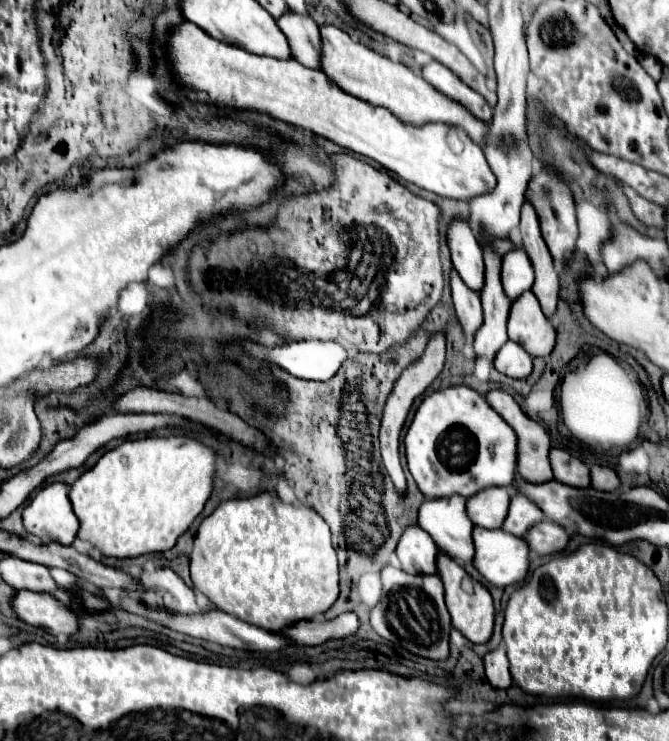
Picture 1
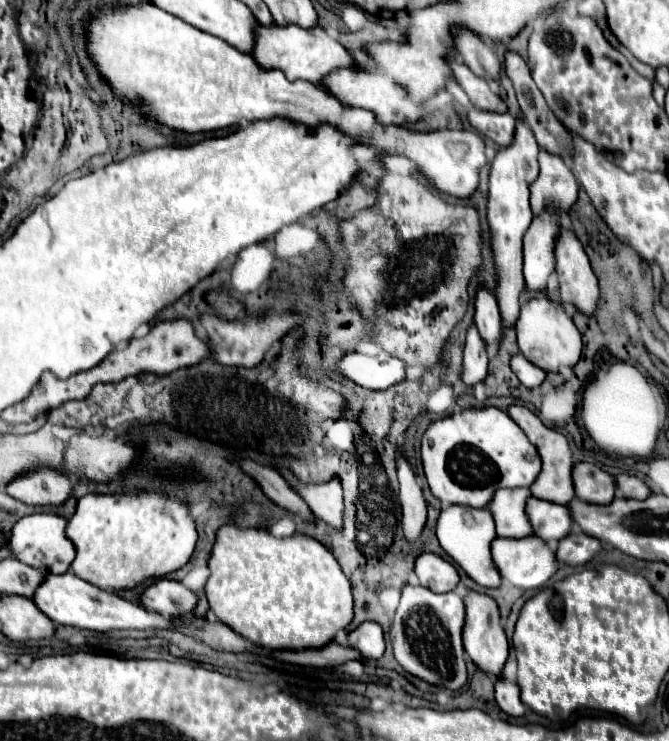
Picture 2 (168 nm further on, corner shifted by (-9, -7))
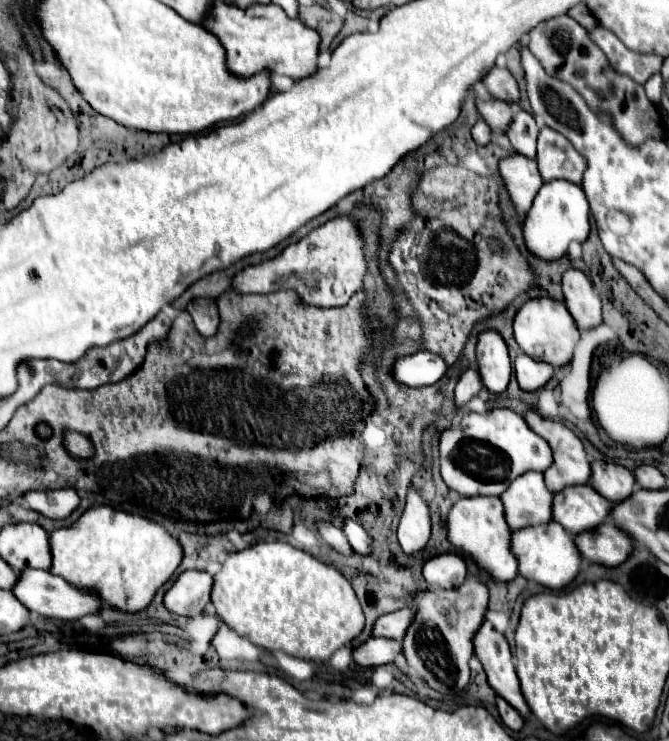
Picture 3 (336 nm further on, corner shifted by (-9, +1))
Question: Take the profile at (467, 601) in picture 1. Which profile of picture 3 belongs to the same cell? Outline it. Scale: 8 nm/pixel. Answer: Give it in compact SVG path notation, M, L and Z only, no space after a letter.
M484 618L484 622L480 624L478 632L472 638L472 644L474 644L474 654L484 666L490 686L496 690L496 694L508 700L514 708L518 708L522 716L526 716L530 710L520 692L506 636L498 632L488 618Z

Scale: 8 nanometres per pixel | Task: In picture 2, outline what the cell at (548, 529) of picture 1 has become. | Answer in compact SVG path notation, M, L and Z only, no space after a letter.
M572 532L558 544L558 560L570 566L590 562L602 550L602 542L586 536L584 532Z

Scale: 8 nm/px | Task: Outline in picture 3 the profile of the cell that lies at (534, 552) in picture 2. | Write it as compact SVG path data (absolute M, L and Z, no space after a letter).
M556 522L546 526L526 526L514 530L510 536L510 550L518 562L518 574L526 580L534 580L546 588L564 588L574 580L580 568L580 554L574 546L574 538L564 532L564 528Z

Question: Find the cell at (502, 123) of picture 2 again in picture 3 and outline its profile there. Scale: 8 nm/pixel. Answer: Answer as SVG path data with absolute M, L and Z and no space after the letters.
M520 110L514 120L510 122L508 130L506 130L506 136L510 138L512 146L516 152L520 154L526 154L530 158L536 156L536 138L538 138L538 126L534 122L534 118Z

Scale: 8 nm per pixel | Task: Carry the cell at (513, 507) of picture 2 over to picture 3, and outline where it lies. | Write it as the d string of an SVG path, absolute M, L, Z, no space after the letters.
M526 472L518 476L500 500L504 504L510 530L548 524L552 520L552 492L548 492L542 472Z

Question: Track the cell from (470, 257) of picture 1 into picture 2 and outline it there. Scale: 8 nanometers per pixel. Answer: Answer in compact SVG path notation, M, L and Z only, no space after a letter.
M478 290L476 294L476 316L474 316L474 324L478 328L478 334L482 336L486 348L490 346L498 346L500 338L502 338L502 324L500 324L500 312L498 312L498 304L492 292L488 290Z

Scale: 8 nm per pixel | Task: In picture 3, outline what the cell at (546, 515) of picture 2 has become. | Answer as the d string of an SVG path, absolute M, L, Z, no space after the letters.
M590 484L570 486L554 494L552 520L558 522L570 536L596 528L610 510L610 502L598 496Z

